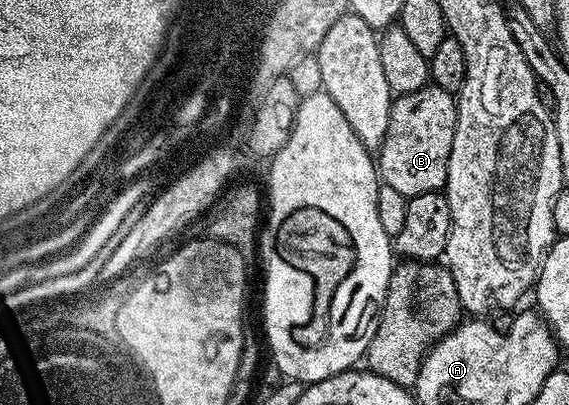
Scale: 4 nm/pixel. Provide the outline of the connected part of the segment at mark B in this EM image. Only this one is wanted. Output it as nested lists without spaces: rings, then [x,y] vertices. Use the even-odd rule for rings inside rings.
[[[429,83],[418,91],[410,91],[410,95],[396,97],[392,102],[392,110],[388,116],[388,126],[384,128],[384,141],[378,150],[378,177],[383,184],[394,187],[402,196],[411,198],[422,195],[424,192],[440,191],[448,184],[448,160],[450,159],[450,147],[454,143],[454,131],[456,130],[456,97],[453,94],[442,91],[442,87]]]

